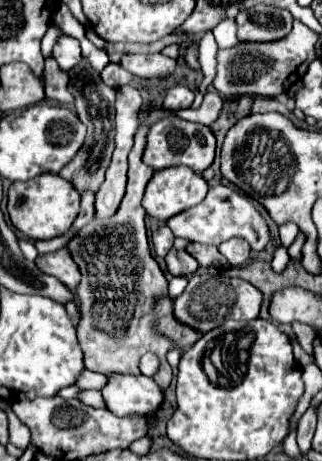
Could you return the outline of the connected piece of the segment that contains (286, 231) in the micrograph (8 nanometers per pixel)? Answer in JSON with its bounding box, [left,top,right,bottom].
[279,223,299,247]

